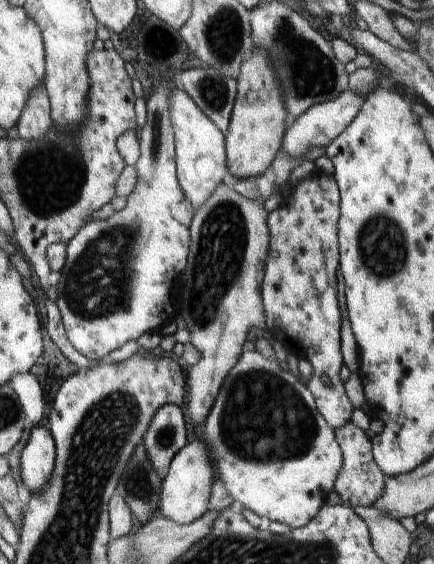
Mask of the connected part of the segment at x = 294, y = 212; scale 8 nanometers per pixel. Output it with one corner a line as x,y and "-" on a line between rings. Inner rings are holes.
317,168
307,179
298,182
290,189
287,198
282,198
279,208
270,212
267,217
270,243
261,285
266,320
265,330
269,337
281,342
289,353
294,353
299,358
306,358
311,363
313,378
306,382
307,388
314,396
317,410
327,421
327,424
332,429
340,429
352,420
352,412
355,410
345,393
344,382
339,376
341,367
344,365
340,349
341,313
339,313
335,274
340,266
338,247
340,192
334,177
327,176
-
323,374
329,376
330,386
325,386
321,382

